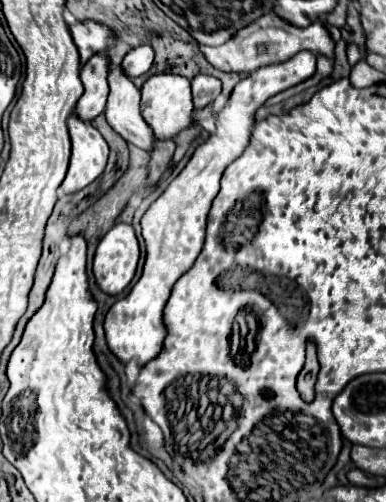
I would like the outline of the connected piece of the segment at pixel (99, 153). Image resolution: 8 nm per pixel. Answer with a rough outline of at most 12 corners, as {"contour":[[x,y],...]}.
{"contour":[[69,116],[71,162],[59,192],[75,194],[103,174],[109,146]]}

